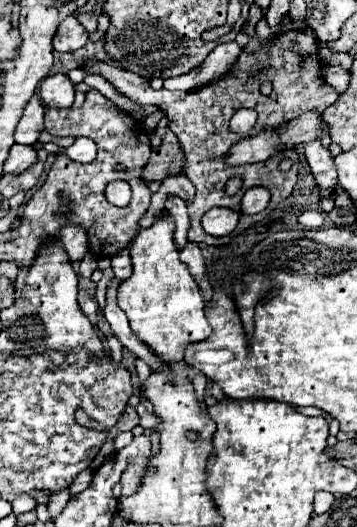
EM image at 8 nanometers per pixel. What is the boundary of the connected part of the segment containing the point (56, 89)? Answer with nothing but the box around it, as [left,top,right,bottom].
[39,74,75,108]

